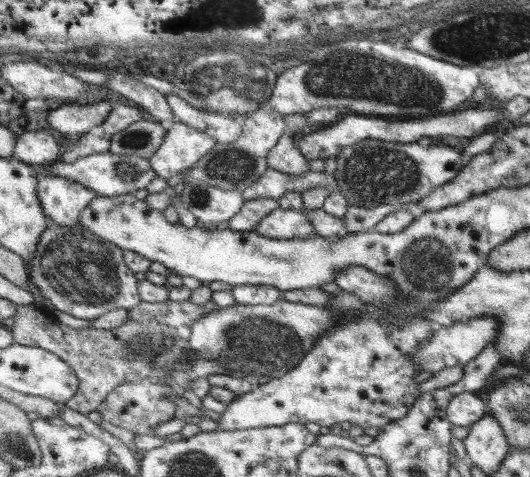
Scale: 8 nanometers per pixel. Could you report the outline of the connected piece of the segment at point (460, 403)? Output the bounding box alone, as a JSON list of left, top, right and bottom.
[446,390,485,426]

